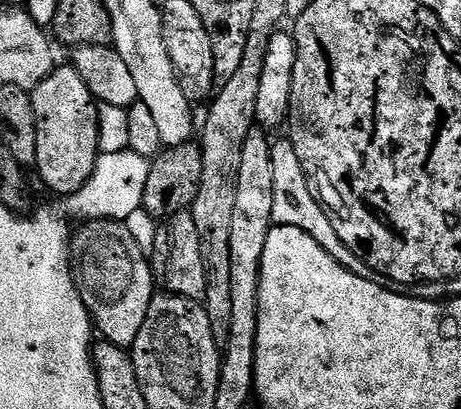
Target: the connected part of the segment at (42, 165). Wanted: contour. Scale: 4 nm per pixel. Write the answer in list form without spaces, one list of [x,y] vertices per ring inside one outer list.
[[[66,64],[66,66],[59,65],[54,71],[40,83],[39,86],[35,86],[30,99],[32,100],[32,112],[36,116],[36,173],[42,177],[42,182],[51,190],[54,194],[62,194],[61,196],[69,196],[75,194],[77,190],[82,190],[84,184],[92,176],[94,171],[94,165],[98,163],[100,157],[100,151],[98,148],[98,107],[99,103],[94,97],[94,93],[88,88],[88,84],[84,84],[84,80],[80,76],[80,72],[76,72],[73,65]]]

